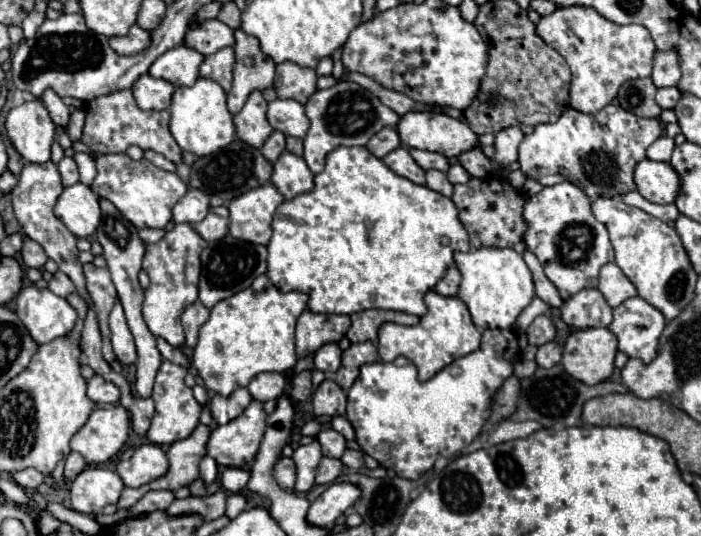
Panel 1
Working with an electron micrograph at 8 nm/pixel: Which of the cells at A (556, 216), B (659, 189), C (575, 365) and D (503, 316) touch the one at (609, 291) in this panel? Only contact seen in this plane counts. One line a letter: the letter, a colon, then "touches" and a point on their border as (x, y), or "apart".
A: touches (599, 271)
B: apart
C: apart
D: apart

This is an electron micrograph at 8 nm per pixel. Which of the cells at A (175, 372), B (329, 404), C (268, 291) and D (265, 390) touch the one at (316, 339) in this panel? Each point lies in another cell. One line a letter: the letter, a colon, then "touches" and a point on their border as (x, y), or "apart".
A: apart
B: apart
C: touches (294, 333)
D: apart

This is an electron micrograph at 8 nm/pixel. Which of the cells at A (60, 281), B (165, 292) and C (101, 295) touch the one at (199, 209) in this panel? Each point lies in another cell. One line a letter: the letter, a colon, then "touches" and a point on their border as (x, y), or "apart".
A: apart
B: touches (185, 222)
C: apart

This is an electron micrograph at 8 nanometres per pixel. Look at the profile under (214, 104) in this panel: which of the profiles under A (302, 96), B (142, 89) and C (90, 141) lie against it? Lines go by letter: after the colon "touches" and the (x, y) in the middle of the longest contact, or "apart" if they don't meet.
A: apart
B: touches (171, 98)
C: touches (171, 133)

